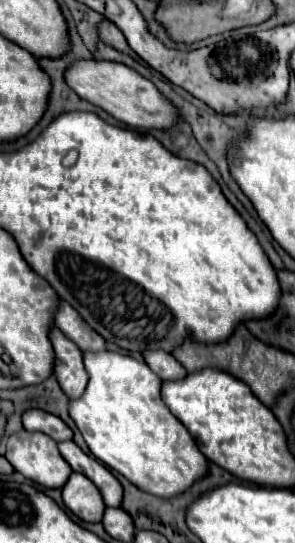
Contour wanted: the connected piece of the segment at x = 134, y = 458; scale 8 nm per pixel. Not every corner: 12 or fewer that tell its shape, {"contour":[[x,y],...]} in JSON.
{"contour":[[62,300],[90,380],[70,400],[90,452],[154,496],[206,472],[162,380]]}

